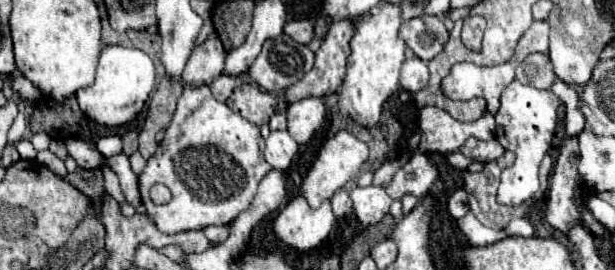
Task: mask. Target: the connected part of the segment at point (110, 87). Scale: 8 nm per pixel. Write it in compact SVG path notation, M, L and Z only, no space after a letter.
M108 45L100 53L94 85L80 89L76 93L76 99L78 99L80 109L90 119L94 119L100 125L118 127L118 125L130 123L136 117L136 113L148 101L154 85L156 85L156 71L154 71L154 63L152 63L150 55L146 55L140 49L126 49L120 45Z

